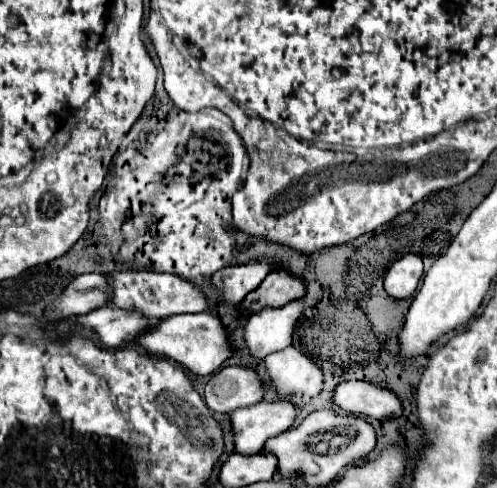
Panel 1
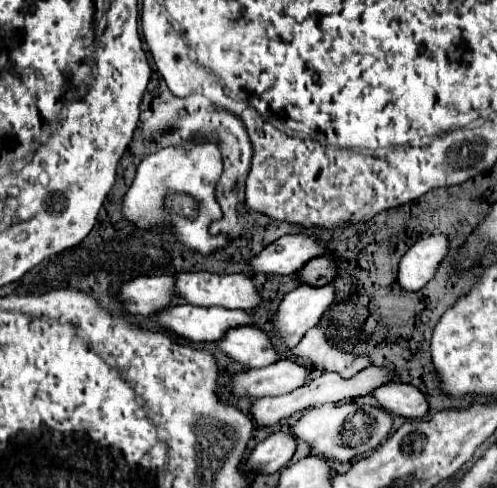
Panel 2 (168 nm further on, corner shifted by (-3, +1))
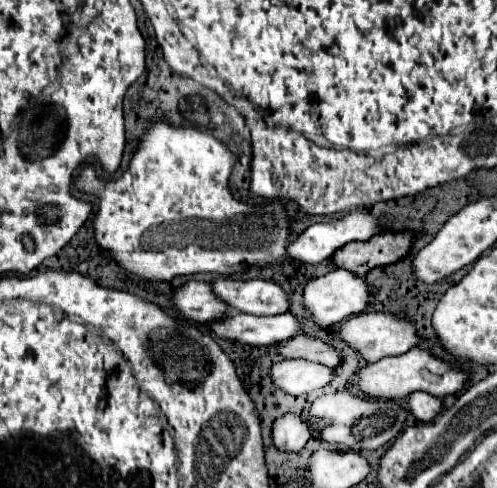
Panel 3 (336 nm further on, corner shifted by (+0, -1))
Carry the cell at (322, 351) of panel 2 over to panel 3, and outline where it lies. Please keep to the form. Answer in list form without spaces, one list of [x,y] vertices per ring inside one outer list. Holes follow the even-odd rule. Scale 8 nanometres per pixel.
[[[364,312],[358,316],[352,316],[340,324],[340,328],[334,332],[336,340],[352,348],[358,356],[366,360],[366,364],[374,364],[386,356],[398,356],[408,352],[416,346],[418,336],[414,330],[414,324],[408,318],[398,318],[396,314],[386,312]]]

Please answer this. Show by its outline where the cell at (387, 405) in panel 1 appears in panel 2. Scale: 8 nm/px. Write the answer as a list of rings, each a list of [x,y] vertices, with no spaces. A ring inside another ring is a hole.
[[[401,382],[385,384],[377,388],[373,396],[377,398],[379,406],[403,418],[425,418],[429,410],[425,394],[411,384],[401,384]]]

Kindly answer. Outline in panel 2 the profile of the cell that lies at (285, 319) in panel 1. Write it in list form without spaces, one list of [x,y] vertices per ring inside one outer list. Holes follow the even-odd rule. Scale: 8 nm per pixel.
[[[301,284],[293,292],[289,292],[279,304],[279,310],[275,314],[275,326],[285,344],[289,348],[297,346],[305,332],[319,324],[319,320],[335,300],[337,300],[335,284],[325,286]]]

